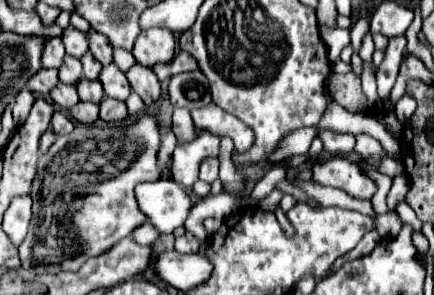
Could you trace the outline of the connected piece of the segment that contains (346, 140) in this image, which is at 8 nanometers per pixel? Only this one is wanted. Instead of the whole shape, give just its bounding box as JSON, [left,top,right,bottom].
[317,131,355,151]

